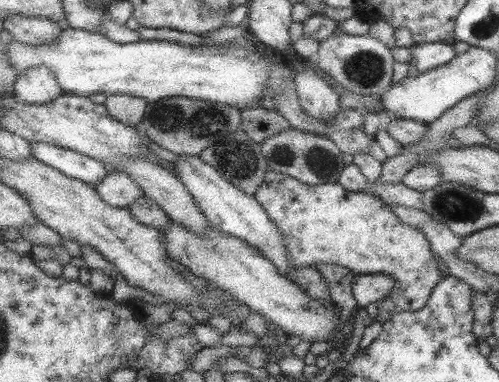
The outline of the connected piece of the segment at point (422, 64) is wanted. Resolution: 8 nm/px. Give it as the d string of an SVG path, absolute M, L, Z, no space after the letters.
M443 41L413 44L409 49L408 63L412 64L419 74L442 66L455 57L452 45L444 44Z

